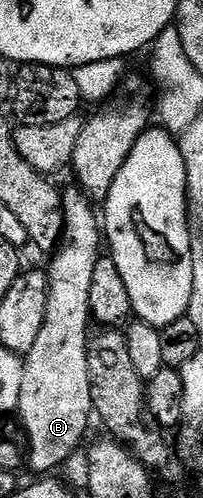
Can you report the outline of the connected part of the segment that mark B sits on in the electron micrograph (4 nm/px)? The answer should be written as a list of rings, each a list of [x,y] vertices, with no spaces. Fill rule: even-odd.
[[[79,188],[73,190],[62,191],[63,195],[63,240],[61,245],[50,255],[51,266],[46,267],[47,283],[49,284],[49,304],[45,308],[45,324],[41,324],[41,332],[37,336],[37,340],[33,344],[33,348],[29,348],[29,352],[23,358],[23,375],[21,376],[21,396],[19,397],[19,409],[17,417],[23,421],[23,430],[27,433],[27,446],[25,450],[25,462],[28,467],[32,466],[36,470],[36,475],[47,476],[50,470],[58,468],[62,462],[67,462],[71,458],[71,453],[78,448],[83,442],[83,437],[87,434],[87,425],[90,424],[91,418],[93,419],[93,411],[91,409],[91,381],[89,380],[89,360],[87,359],[87,340],[89,337],[89,329],[87,325],[92,325],[93,319],[91,317],[90,308],[90,289],[92,287],[93,270],[101,257],[99,251],[99,242],[101,246],[101,218],[94,210],[91,198]]]

